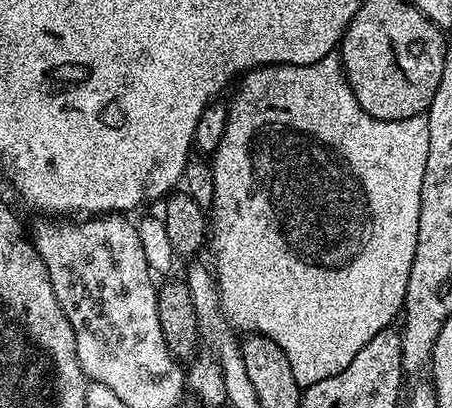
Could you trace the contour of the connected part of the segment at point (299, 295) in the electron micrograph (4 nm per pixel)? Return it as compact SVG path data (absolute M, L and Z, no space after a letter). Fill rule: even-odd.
M335 53L309 65L273 63L256 67L246 72L241 82L239 92L229 99L229 121L211 163L215 201L209 208L209 251L211 247L215 254L213 272L219 286L219 301L231 327L243 333L268 335L287 351L293 377L300 388L305 389L317 381L325 381L325 377L341 373L360 349L377 333L388 330L394 317L396 320L402 312L413 253L417 253L421 185L425 181L425 161L429 161L429 121L426 114L408 119L378 119L365 113L343 71L343 60Z

